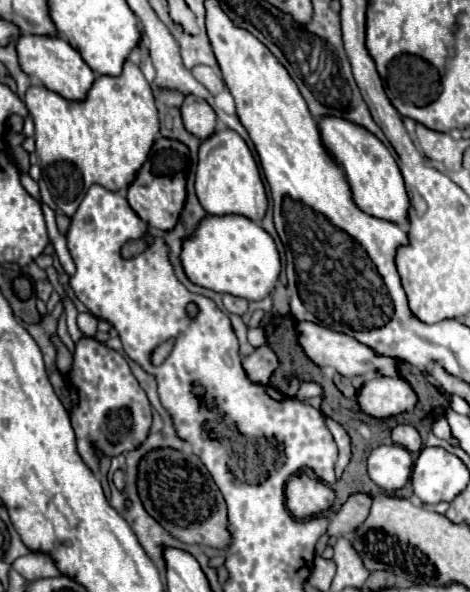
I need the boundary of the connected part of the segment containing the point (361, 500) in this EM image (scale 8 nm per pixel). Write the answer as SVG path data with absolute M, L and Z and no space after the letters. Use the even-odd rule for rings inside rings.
M351 494L347 502L337 510L333 520L329 522L329 536L341 536L353 532L363 524L371 508L371 498L367 494Z

